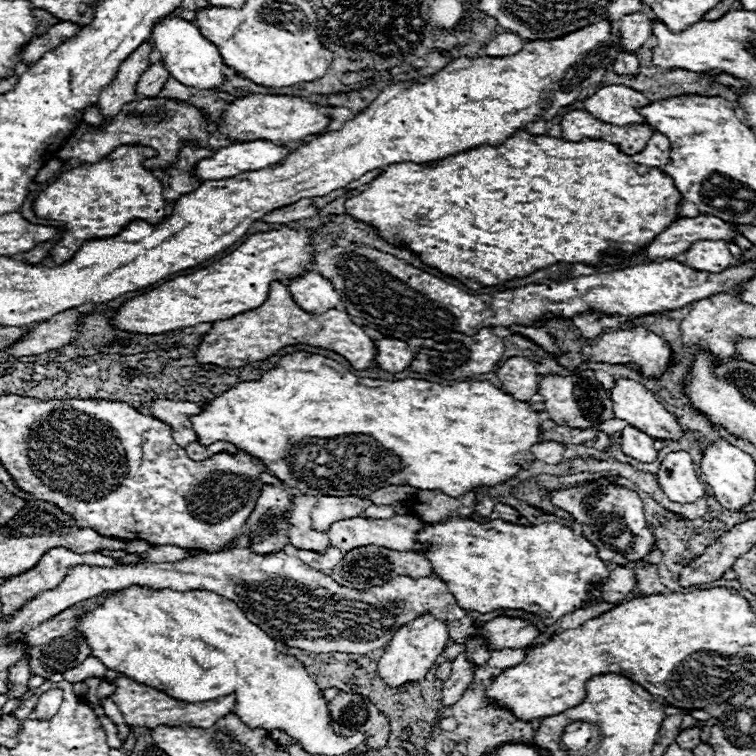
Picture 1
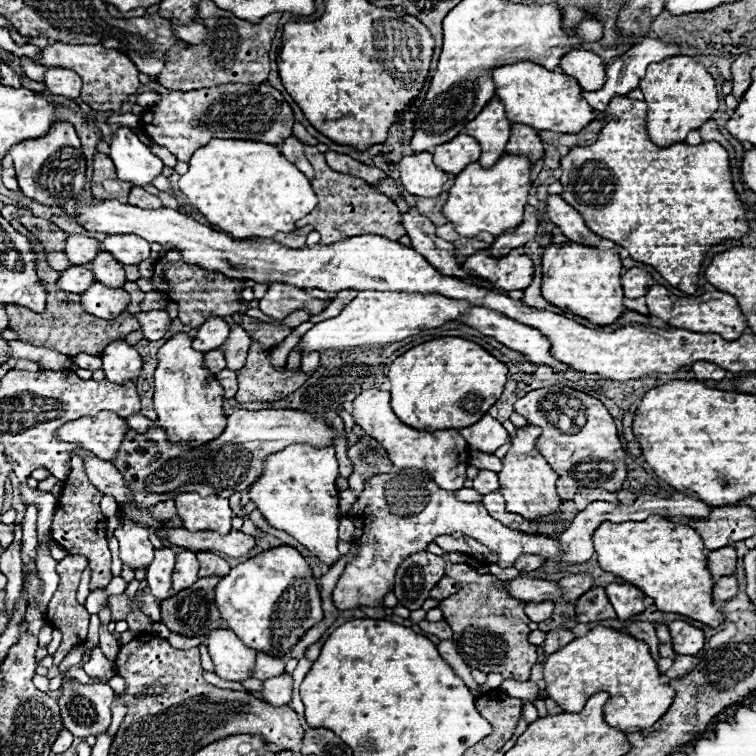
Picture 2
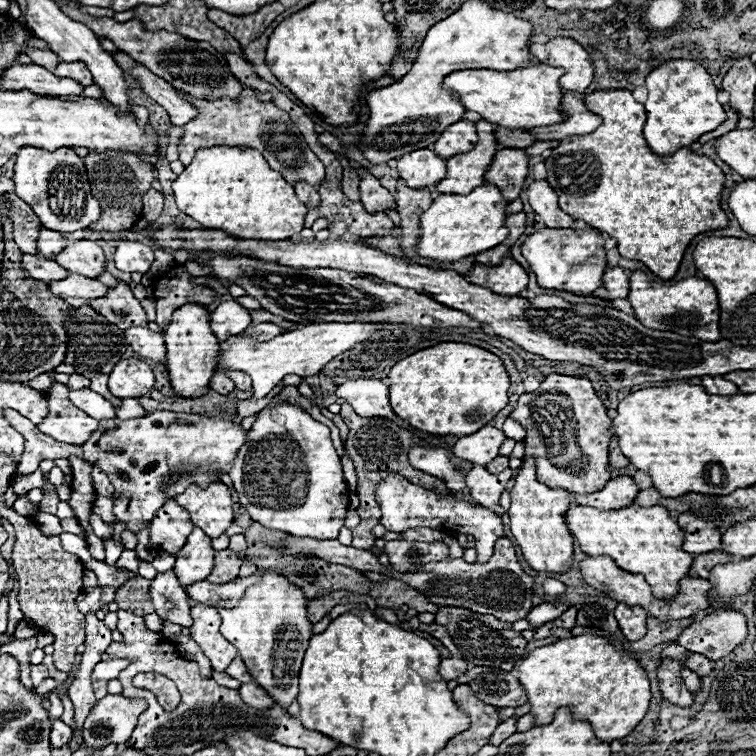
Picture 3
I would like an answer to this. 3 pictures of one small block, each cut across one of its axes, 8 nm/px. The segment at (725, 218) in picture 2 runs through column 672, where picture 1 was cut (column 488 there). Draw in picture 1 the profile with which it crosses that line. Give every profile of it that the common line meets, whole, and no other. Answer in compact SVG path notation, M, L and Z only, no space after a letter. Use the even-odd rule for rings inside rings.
M518 130L514 136L510 136L504 144L500 146L476 146L470 150L464 150L460 154L450 154L446 158L426 162L426 164L414 164L414 162L402 162L402 164L392 164L386 168L384 174L380 174L366 192L346 200L346 212L354 216L356 220L364 220L374 224L380 230L380 236L394 240L398 238L404 242L412 252L420 254L420 258L428 264L438 268L444 274L454 276L462 284L466 284L472 290L480 290L484 286L498 286L504 282L510 282L514 278L524 278L532 276L536 270L542 270L552 264L586 264L594 268L616 268L624 264L624 258L604 258L602 254L614 254L620 252L622 256L632 256L638 250L646 248L662 230L666 230L674 220L678 220L678 204L680 204L682 194L674 188L674 182L670 176L666 176L662 170L650 170L648 174L640 176L636 172L636 164L632 162L632 156L620 152L618 144L610 144L604 140L590 140L584 138L580 142L566 142L560 138L550 138L550 136L532 136L524 130Z

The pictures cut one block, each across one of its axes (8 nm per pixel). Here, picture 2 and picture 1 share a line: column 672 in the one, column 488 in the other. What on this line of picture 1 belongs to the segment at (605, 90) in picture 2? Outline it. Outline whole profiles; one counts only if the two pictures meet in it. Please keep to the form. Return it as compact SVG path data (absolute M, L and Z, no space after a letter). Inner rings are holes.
M506 32L506 34L498 34L490 44L484 46L484 54L486 56L512 56L518 50L522 50L524 46L524 38L520 38L518 34Z

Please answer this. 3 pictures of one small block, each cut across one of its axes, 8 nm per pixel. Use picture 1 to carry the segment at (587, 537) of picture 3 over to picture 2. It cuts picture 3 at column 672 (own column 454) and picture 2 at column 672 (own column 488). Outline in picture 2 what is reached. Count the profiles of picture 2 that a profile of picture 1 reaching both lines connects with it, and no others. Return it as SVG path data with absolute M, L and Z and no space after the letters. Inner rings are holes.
M650 516L642 522L602 522L594 532L594 548L602 570L638 586L660 610L690 616L710 628L724 622L720 606L712 598L714 578L708 572L704 542L694 528L674 524L662 516Z

